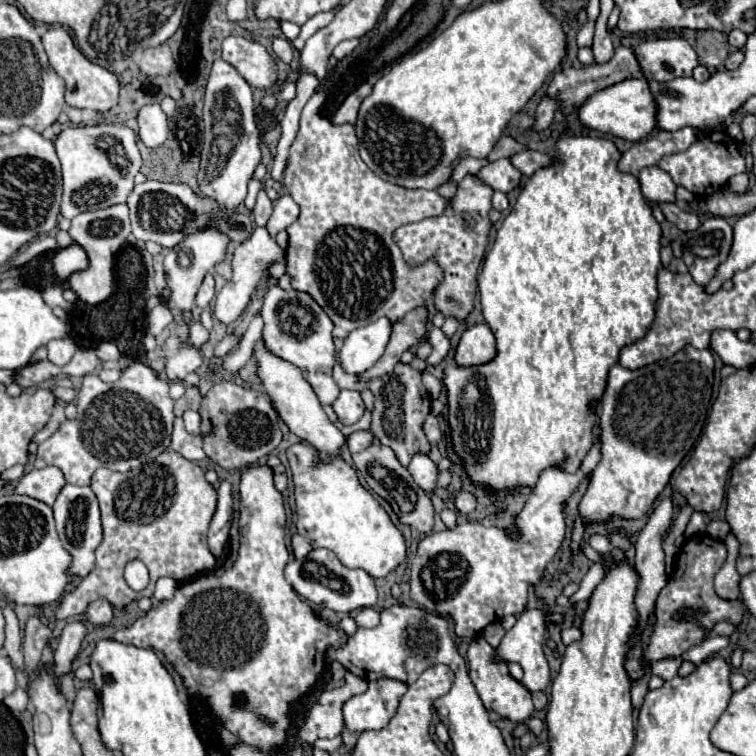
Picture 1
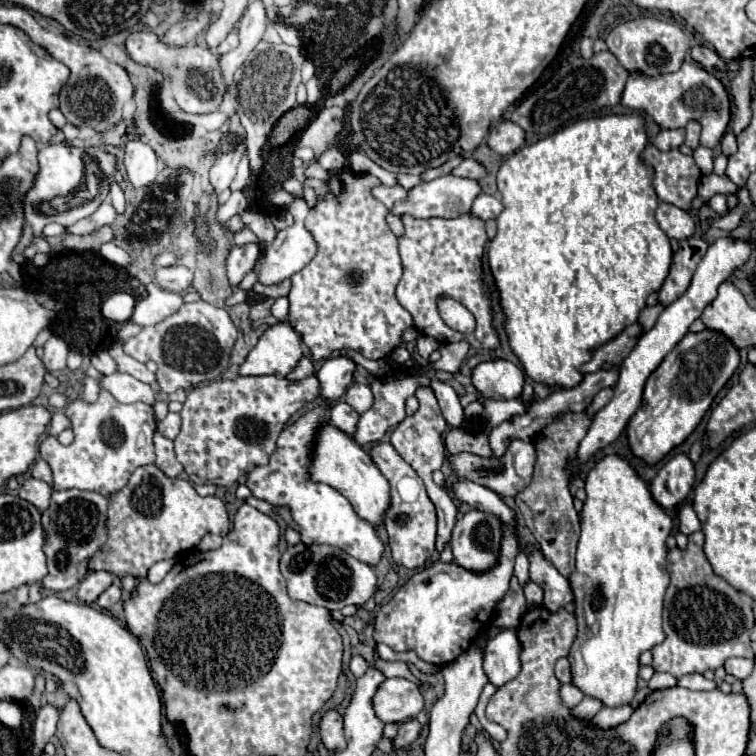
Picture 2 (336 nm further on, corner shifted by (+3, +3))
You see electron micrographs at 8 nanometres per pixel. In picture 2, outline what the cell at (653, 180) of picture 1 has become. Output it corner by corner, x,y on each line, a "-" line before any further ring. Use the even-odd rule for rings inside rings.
660,203
658,211
656,211
656,221
660,225
660,229
672,237
672,239
688,239
694,235
696,231
696,223
690,217
690,213
680,211
678,207
672,207
670,203

